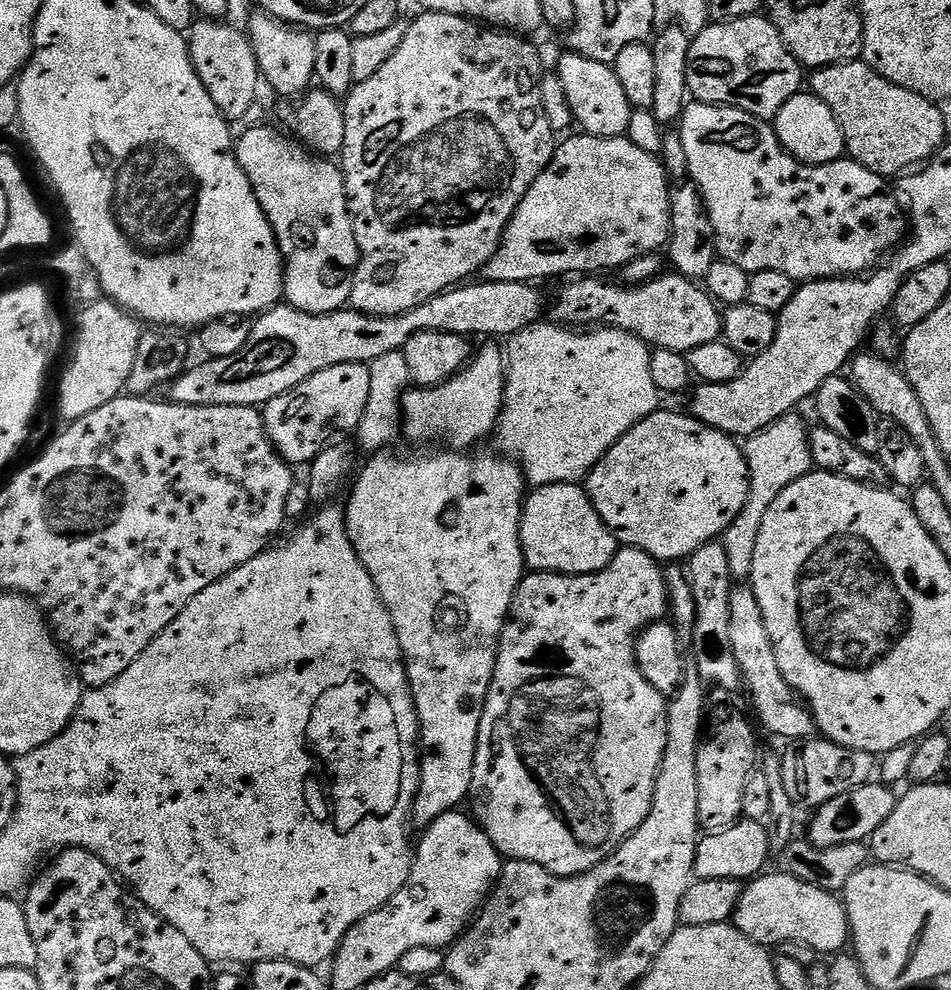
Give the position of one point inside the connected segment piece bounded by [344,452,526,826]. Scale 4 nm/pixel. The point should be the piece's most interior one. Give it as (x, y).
(439, 535)

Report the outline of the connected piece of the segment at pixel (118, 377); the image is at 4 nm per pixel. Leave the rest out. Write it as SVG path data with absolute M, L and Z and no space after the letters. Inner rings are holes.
M102 298L93 304L83 305L79 310L76 345L60 376L60 393L56 396L64 422L86 418L86 414L94 414L98 406L106 406L106 402L122 395L128 386L130 370L134 370L134 357L138 354L142 335L141 321L113 300Z

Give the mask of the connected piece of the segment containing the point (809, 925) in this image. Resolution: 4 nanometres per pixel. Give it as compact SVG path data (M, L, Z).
M787 870L779 871L761 874L743 885L731 923L746 938L765 946L779 946L793 940L808 944L817 954L843 953L850 944L843 899L837 893L802 882Z

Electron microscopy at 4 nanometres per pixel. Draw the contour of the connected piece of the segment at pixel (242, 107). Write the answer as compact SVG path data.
M207 18L197 19L186 39L192 65L202 86L206 86L214 106L218 106L224 119L231 122L242 118L242 114L246 114L246 110L257 103L256 91L262 88L262 77L247 35L228 23Z

